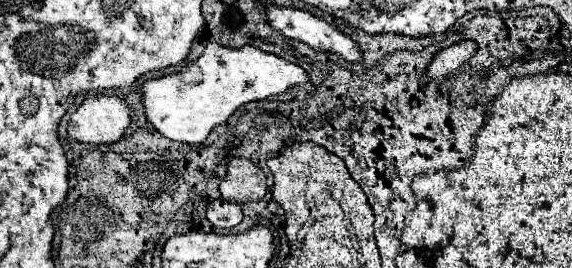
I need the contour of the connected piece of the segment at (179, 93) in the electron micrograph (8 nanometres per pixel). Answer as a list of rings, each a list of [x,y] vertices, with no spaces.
[[[207,43],[203,55],[183,71],[145,81],[141,87],[141,103],[147,121],[159,133],[173,141],[199,145],[215,125],[225,123],[241,105],[279,95],[291,85],[305,83],[305,79],[307,75],[301,67],[253,45],[231,49],[219,43]]]

